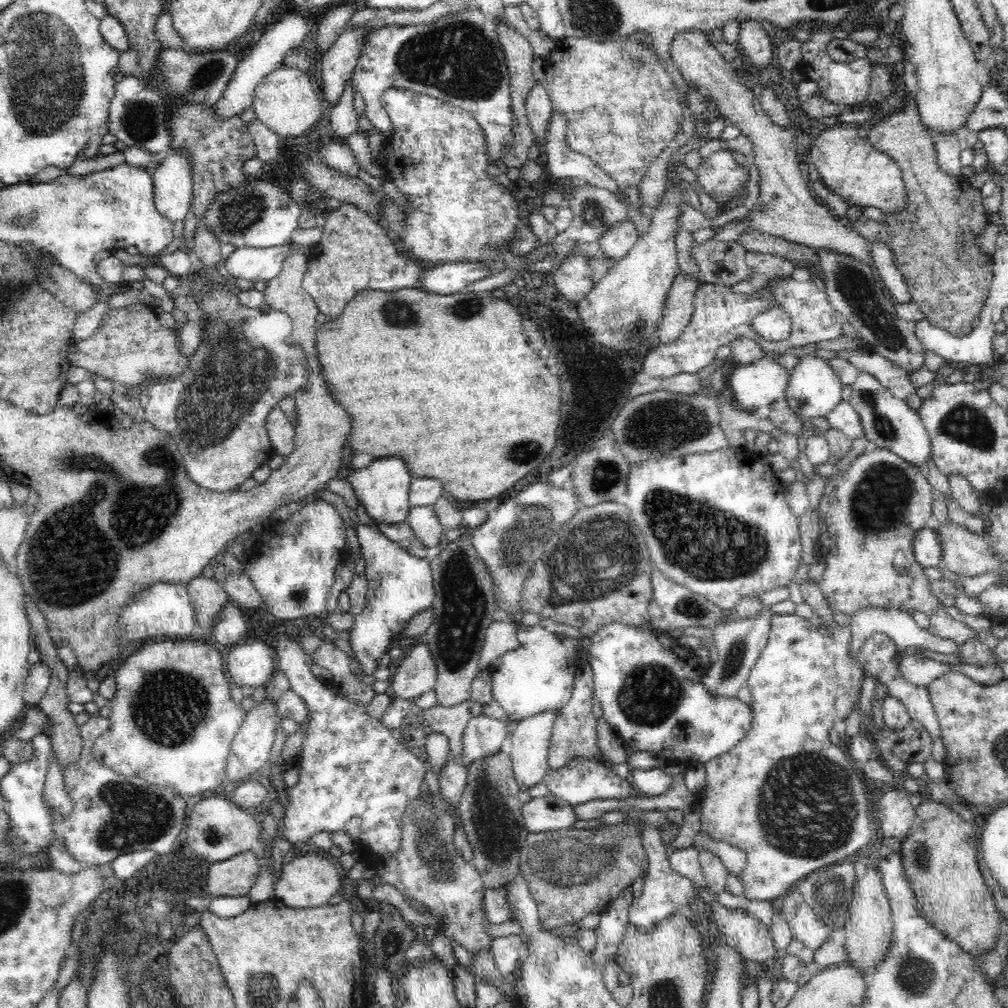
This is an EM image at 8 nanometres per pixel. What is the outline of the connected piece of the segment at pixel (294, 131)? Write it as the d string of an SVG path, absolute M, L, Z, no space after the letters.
M282 65L257 84L251 108L257 114L257 119L276 133L276 136L286 138L311 131L321 120L325 105L319 89L314 87L306 72Z

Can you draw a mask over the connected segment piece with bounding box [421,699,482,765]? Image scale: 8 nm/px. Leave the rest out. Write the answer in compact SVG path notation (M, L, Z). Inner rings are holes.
M472 699L458 704L458 706L435 705L422 711L424 720L428 722L431 730L441 732L448 737L449 745L455 751L453 761L462 763L462 734L468 721L482 715L482 704Z

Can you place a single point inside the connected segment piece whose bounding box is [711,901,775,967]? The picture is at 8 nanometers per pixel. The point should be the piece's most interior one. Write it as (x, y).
(750, 937)

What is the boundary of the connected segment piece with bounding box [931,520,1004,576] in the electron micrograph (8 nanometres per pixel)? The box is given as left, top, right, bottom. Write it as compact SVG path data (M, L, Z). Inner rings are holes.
M932 520L931 527L938 535L938 541L941 543L942 565L946 565L946 568L955 575L976 576L996 572L1002 568L1004 562L991 552L991 546L982 535L968 531L968 528L960 527L960 524L952 523L952 520L946 524L936 524Z

